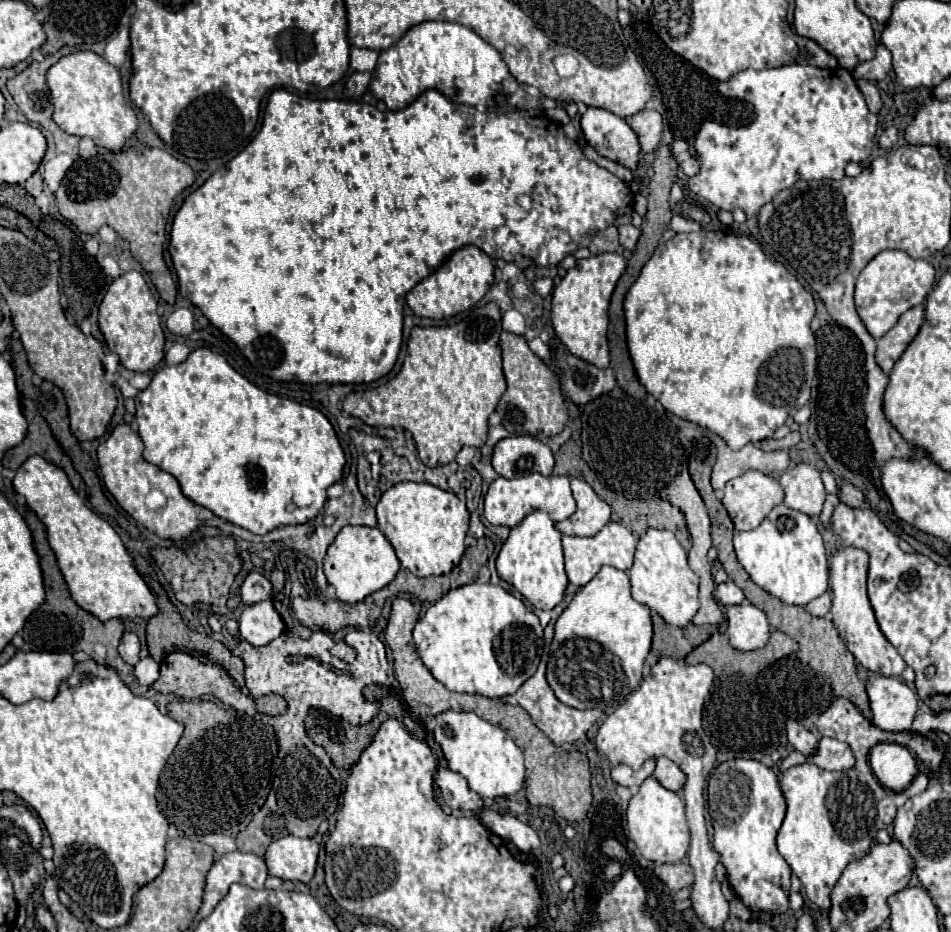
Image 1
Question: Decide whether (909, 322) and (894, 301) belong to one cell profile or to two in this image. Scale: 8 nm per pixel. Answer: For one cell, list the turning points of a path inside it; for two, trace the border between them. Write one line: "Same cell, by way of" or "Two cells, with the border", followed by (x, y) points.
Two cells, with the border (877, 341), (897, 324), (899, 318), (907, 310), (926, 303)

